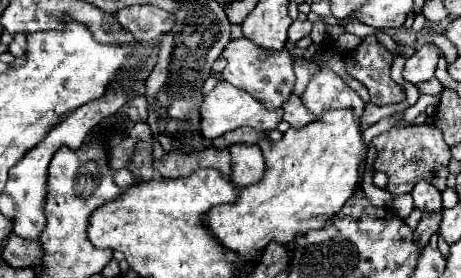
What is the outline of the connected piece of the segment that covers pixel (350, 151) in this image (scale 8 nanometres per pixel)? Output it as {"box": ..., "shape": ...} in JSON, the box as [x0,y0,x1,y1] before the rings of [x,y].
{"box":[204,109,368,261],"shape":[[[338,109],[324,111],[320,119],[302,129],[288,129],[280,141],[260,139],[258,145],[266,159],[262,181],[244,187],[236,203],[212,207],[204,223],[224,247],[240,253],[246,261],[270,241],[290,243],[298,233],[322,229],[358,187],[358,169],[368,153],[362,133],[362,121],[354,119],[354,111]]]}

